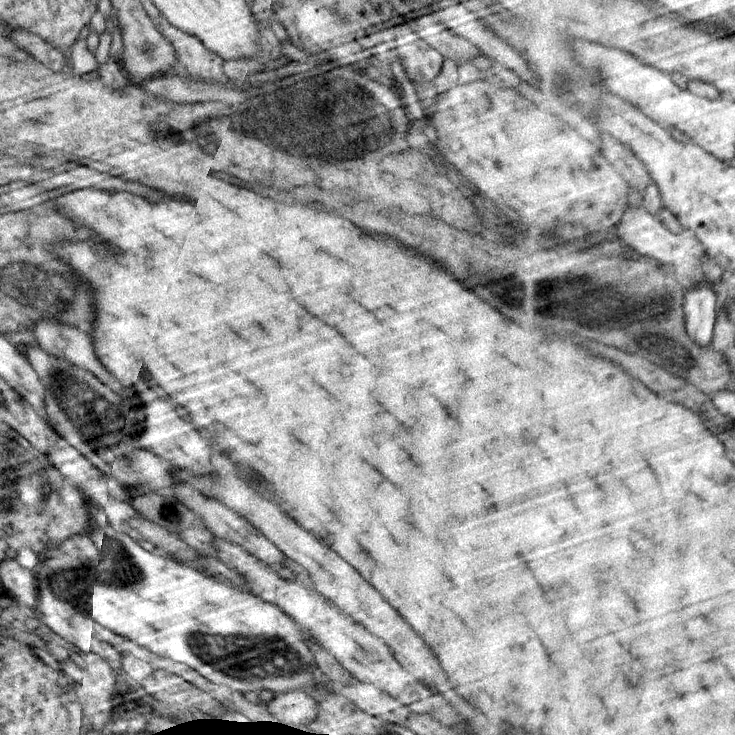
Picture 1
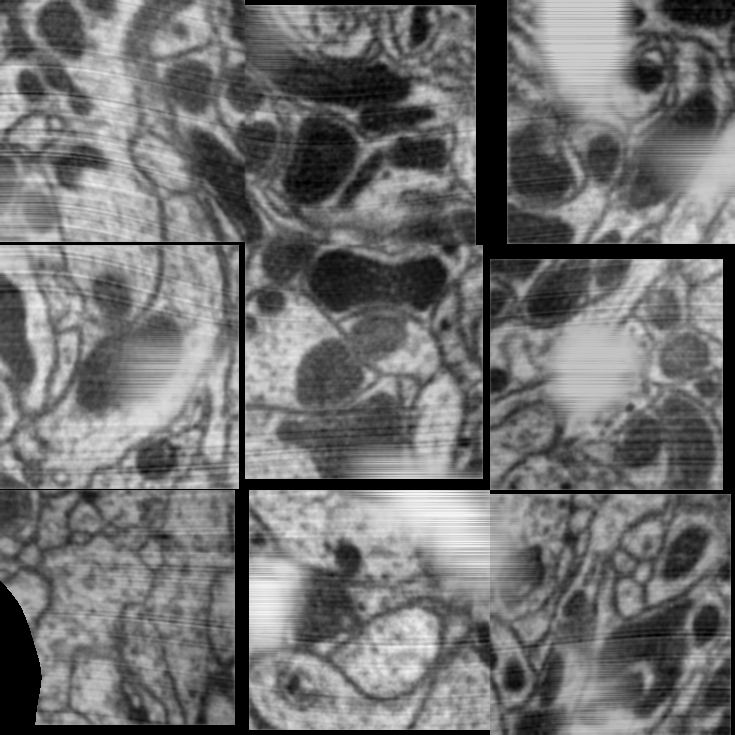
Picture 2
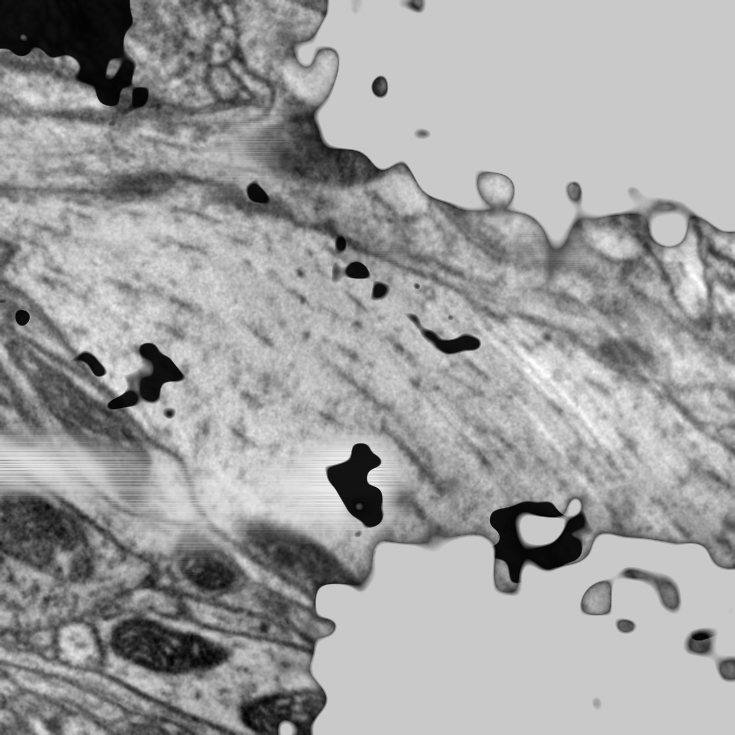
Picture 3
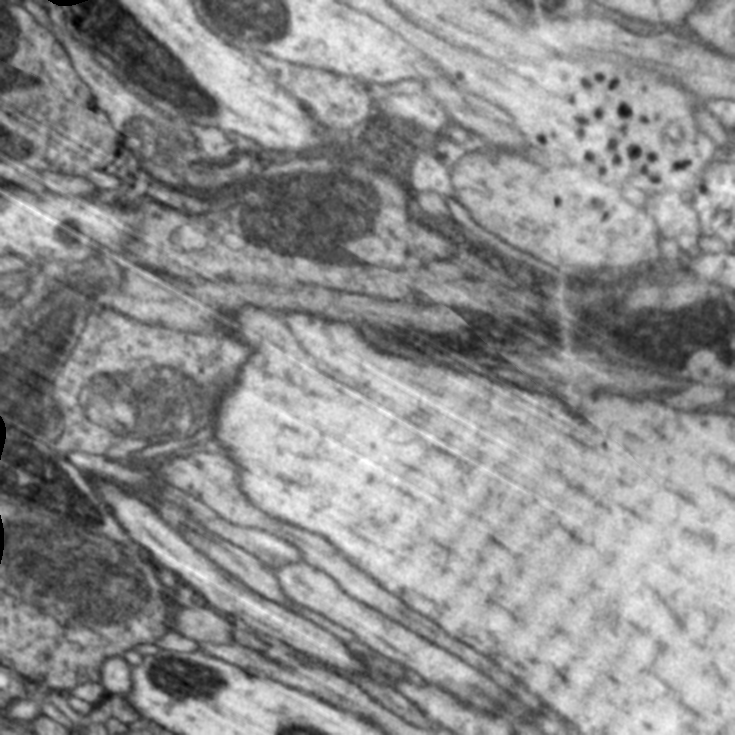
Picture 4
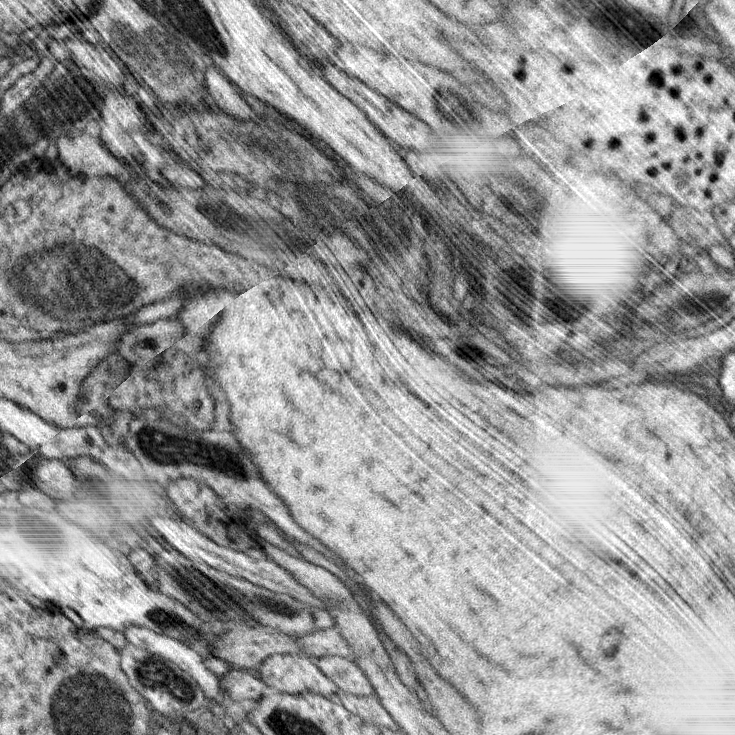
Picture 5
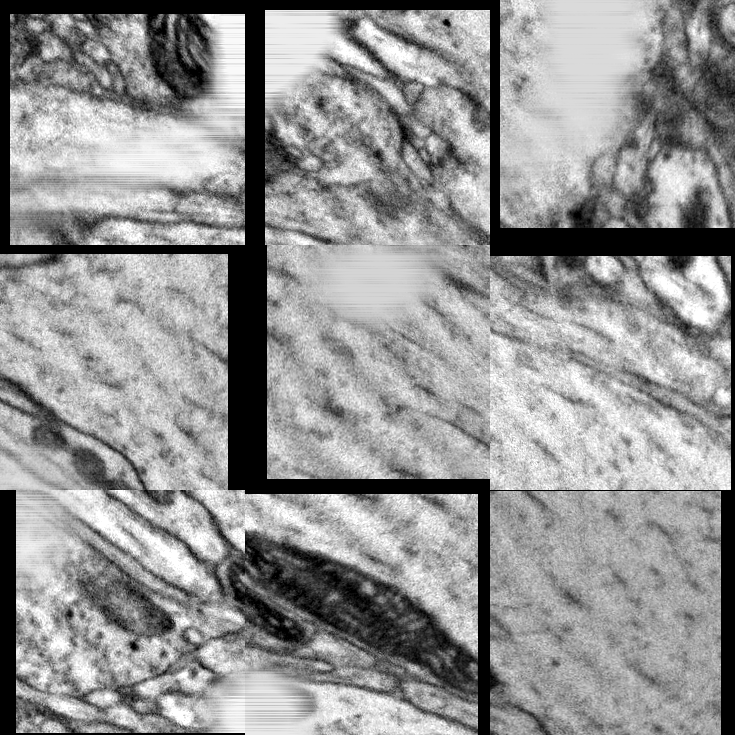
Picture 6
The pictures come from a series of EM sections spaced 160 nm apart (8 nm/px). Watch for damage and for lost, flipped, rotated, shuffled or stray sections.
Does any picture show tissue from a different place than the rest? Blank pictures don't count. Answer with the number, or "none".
2

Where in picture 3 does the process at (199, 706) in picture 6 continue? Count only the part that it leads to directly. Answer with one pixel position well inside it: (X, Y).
(75, 643)

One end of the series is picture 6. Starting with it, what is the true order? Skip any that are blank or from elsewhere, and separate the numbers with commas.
6, 3, 1, 4, 5

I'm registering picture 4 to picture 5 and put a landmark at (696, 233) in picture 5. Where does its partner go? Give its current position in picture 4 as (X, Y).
(699, 240)

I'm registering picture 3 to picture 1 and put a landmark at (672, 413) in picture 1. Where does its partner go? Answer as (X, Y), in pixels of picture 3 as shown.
(695, 439)

